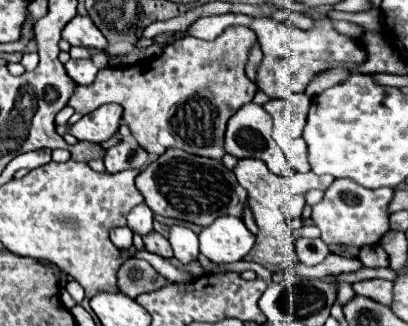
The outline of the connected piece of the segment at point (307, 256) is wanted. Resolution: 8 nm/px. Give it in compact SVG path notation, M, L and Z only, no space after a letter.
M298 238L298 242L296 242L298 262L302 262L306 266L320 264L328 254L330 254L330 250L320 238L316 238L316 240L312 240L312 238Z

